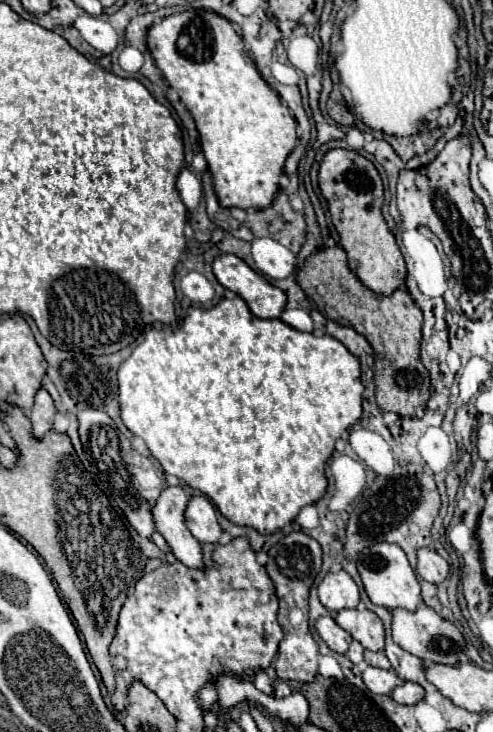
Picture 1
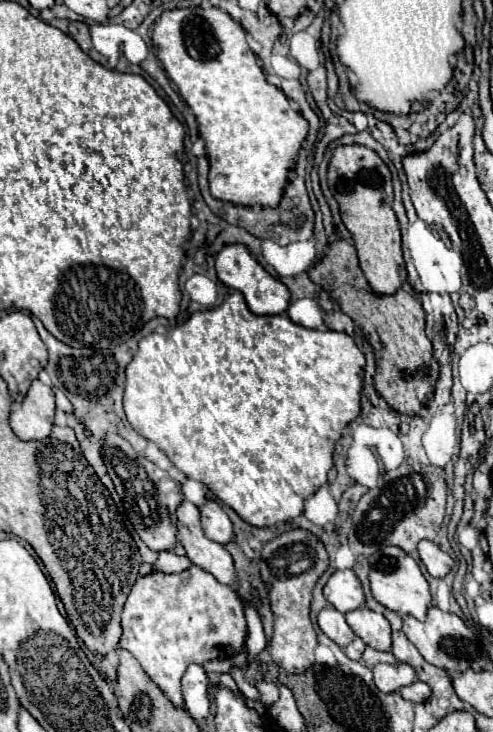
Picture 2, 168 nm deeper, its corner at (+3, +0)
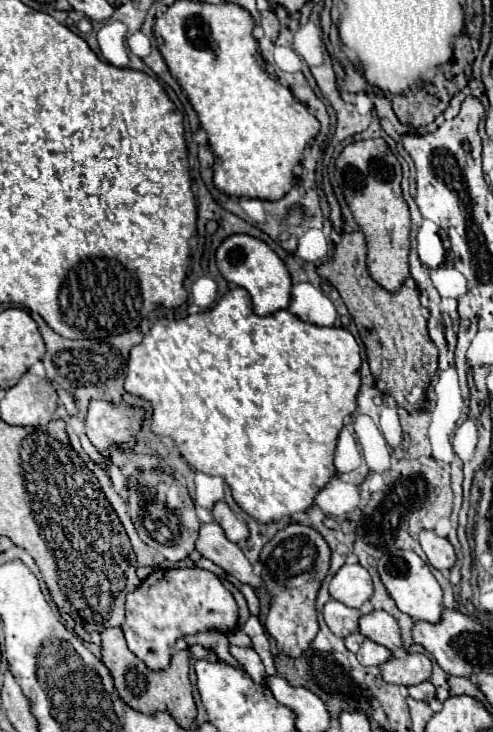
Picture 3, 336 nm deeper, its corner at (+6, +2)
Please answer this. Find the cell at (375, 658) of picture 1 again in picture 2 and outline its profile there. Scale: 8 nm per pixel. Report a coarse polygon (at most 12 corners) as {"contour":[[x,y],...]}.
{"contour":[[365,648],[361,662],[373,668],[381,662],[395,664],[391,652]]}

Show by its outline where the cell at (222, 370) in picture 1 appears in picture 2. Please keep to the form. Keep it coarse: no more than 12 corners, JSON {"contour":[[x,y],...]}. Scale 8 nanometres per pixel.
{"contour":[[235,290],[139,342],[123,406],[247,524],[359,416],[349,334]]}

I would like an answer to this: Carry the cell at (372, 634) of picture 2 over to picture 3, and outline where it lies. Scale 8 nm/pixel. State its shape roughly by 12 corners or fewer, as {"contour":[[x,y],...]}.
{"contour":[[374,610],[360,618],[360,632],[388,650],[402,646],[396,620]]}

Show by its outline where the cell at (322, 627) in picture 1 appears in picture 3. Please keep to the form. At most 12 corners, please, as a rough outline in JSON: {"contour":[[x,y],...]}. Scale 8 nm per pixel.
{"contour":[[338,600],[324,606],[326,626],[340,638],[358,630],[362,610]]}

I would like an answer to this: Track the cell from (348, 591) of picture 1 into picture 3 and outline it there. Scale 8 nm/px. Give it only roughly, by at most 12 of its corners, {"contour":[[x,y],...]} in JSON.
{"contour":[[344,564],[330,580],[334,600],[360,608],[372,578],[360,564]]}

